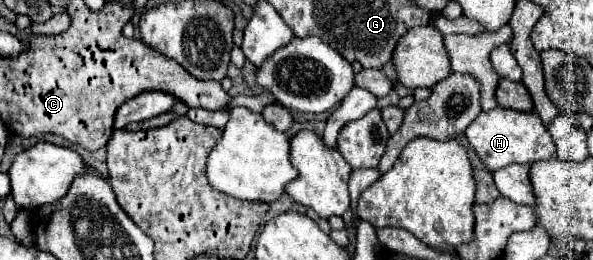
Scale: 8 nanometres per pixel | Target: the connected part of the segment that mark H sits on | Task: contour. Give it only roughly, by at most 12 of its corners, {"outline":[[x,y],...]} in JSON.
{"outline":[[497,106],[465,136],[491,172],[555,156],[535,112]]}

